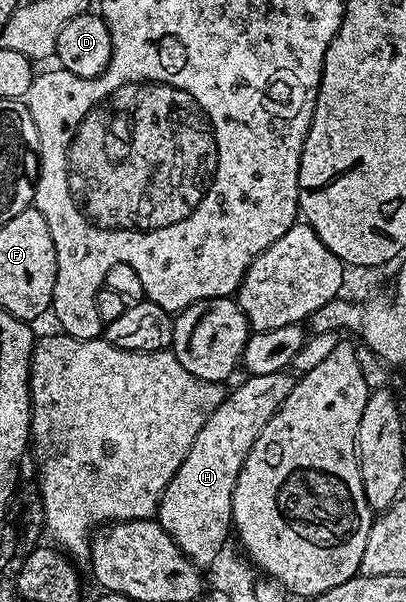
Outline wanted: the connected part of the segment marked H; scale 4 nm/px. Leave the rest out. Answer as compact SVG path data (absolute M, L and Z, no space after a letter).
M287 370L243 378L235 389L228 391L217 410L206 413L199 433L193 438L193 446L189 446L189 454L185 454L185 462L181 462L177 474L165 486L159 499L159 525L195 565L208 566L216 553L229 543L227 535L233 532L231 507L245 458L249 458L249 450L253 450L269 418L289 398L295 381L296 377Z

